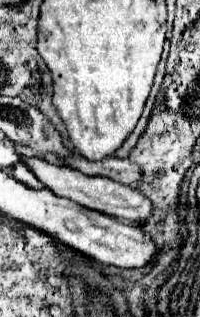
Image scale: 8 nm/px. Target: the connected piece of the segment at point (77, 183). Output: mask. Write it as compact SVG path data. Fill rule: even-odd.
M21 156L21 158L45 188L49 188L53 194L69 198L69 200L85 206L85 208L97 210L97 212L107 214L107 216L115 216L119 220L127 220L129 224L143 222L147 218L147 214L151 212L151 202L131 186L113 182L113 180L103 178L103 176L85 176L73 168L65 168L65 166L47 162L47 160L37 158L37 156Z

